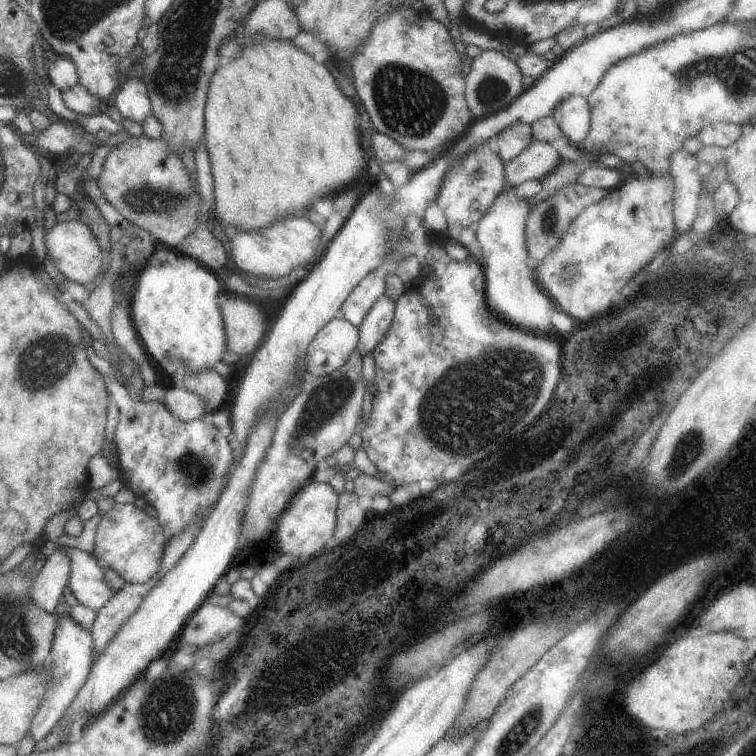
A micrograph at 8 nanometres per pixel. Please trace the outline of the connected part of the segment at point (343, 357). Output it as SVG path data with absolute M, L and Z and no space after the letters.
M339 316L328 320L307 346L304 364L313 376L325 376L343 366L357 344L357 328Z

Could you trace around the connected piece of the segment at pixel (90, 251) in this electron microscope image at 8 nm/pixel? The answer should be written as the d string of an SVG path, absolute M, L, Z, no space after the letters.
M77 220L64 222L49 221L48 226L44 229L43 244L45 245L47 256L53 262L53 266L59 270L59 274L67 281L85 286L85 284L95 280L103 272L101 270L103 252L99 248L93 232L83 222Z

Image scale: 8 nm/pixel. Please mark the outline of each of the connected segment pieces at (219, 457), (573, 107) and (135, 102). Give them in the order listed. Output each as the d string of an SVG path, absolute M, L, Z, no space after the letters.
M113 374L101 375L108 392L119 412L118 422L112 437L116 450L116 470L122 486L129 488L145 505L155 510L155 520L164 535L175 538L189 524L201 520L201 514L207 514L207 508L220 496L223 488L223 476L227 474L233 456L229 448L227 430L217 430L215 426L205 424L200 417L183 422L177 420L160 402L143 402L129 398L125 387L118 383Z
M586 97L563 98L549 116L557 123L561 134L567 138L568 142L579 147L585 134L589 132L590 112Z
M135 72L130 73L127 80L118 86L109 104L117 108L122 119L127 118L137 124L143 124L143 120L150 115L150 102L145 84Z

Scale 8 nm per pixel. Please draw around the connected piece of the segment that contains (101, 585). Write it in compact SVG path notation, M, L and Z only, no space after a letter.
M66 545L63 551L70 559L69 576L66 585L76 602L91 608L101 610L117 590L109 588L104 581L102 568L95 562L89 552L81 551Z

